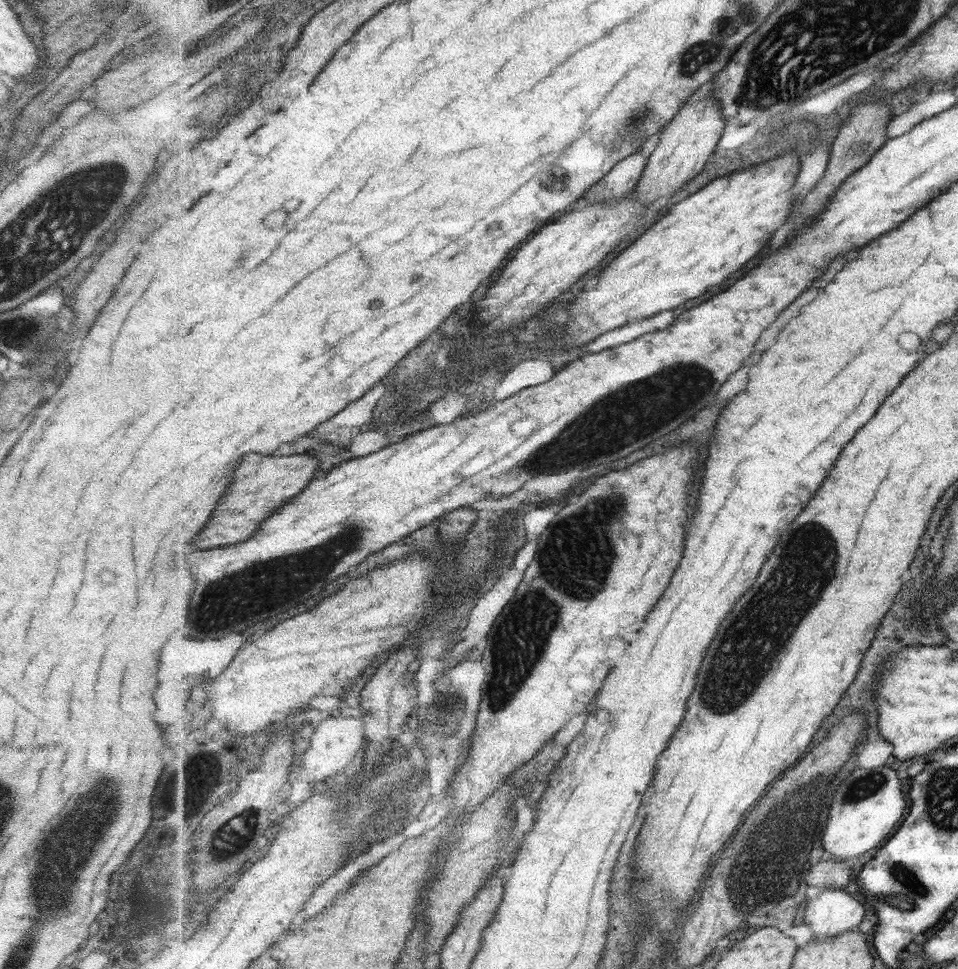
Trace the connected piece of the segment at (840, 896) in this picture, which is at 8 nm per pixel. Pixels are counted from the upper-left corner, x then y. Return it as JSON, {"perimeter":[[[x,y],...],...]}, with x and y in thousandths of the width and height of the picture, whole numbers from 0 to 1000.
{"perimeter":[[[863,917],[858,920],[852,928],[844,929],[842,938],[839,941],[839,954],[843,955],[852,970],[872,968],[877,963],[886,962],[901,951],[903,947],[903,933],[892,929],[888,923],[880,918]]]}

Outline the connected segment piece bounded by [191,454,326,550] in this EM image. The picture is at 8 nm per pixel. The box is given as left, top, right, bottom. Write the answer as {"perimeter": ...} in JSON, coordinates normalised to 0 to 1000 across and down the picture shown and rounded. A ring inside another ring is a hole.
{"perimeter":[[[256,469],[245,481],[243,495],[233,510],[227,526],[222,528],[218,541],[210,547],[210,551],[204,555],[199,563],[216,568],[227,563],[244,562],[262,555],[273,543],[273,539],[281,535],[290,524],[305,517],[327,494],[333,493],[332,489],[340,487],[333,485],[333,475],[323,469],[306,469],[295,471],[285,469],[275,471],[272,469]],[[283,502],[283,504],[281,504]]]}

